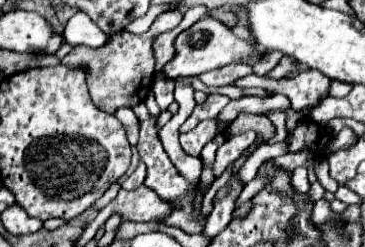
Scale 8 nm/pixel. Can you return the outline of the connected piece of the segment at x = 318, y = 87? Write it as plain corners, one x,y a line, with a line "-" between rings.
305,69
305,71
299,71
297,75
283,77
281,81
269,79
269,77
247,75
243,79
237,79
235,85
237,87
261,87
271,93
281,91
283,95
289,97
293,109
301,111
301,109
315,109
325,97
329,97
331,79
327,79
327,75
315,69

